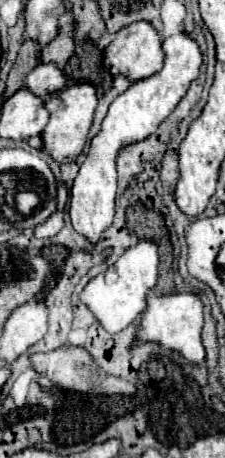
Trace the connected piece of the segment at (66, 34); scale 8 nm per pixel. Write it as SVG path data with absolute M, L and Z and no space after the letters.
M72 18L66 26L62 26L60 34L42 48L42 62L56 62L58 66L64 66L72 54L74 54L74 30L76 30L76 18Z

